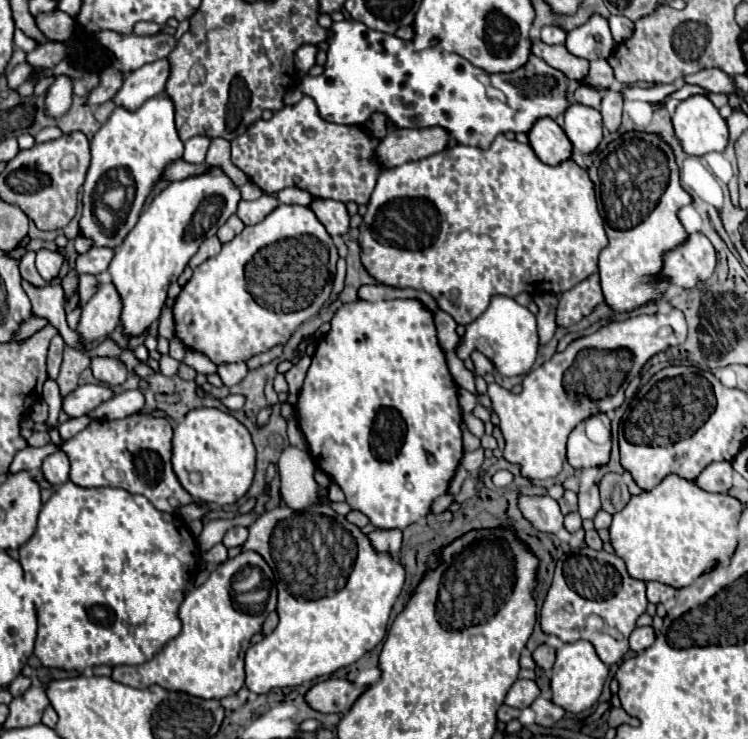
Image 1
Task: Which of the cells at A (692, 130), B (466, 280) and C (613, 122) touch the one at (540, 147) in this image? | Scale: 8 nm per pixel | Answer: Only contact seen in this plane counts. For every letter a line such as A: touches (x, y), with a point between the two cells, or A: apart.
A: apart
B: touches (545, 162)
C: apart

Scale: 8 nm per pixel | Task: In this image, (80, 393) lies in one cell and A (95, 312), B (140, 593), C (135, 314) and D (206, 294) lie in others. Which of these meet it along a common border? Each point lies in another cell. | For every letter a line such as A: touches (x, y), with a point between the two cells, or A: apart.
A: apart
B: apart
C: apart
D: apart

